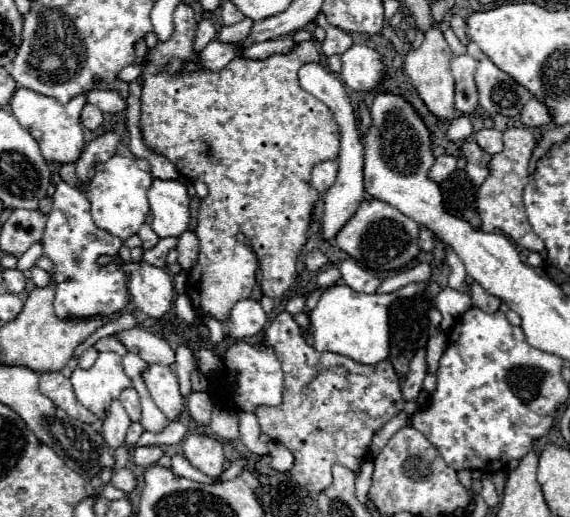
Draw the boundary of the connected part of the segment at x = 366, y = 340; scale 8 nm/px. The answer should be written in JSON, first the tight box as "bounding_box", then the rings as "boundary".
{"bounding_box":[311,281,429,365],"boundary":[[[429,281],[409,283],[393,293],[355,293],[347,285],[333,285],[325,289],[319,297],[317,307],[311,313],[311,325],[315,327],[315,343],[317,351],[331,351],[345,357],[351,357],[365,365],[375,365],[385,361],[389,355],[389,305],[395,301],[397,295],[403,299],[411,299],[423,293],[429,287]]]}

